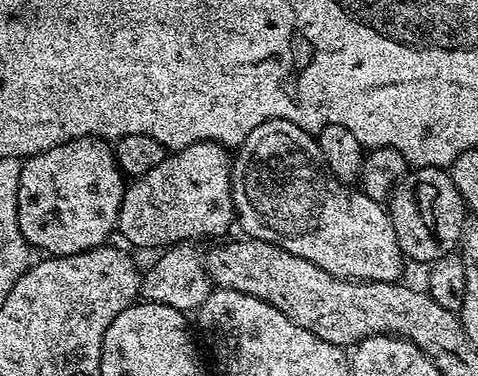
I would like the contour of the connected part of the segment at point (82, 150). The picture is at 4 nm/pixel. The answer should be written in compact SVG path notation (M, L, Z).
M80 137L77 141L67 141L61 145L56 145L53 149L47 149L44 153L38 153L35 157L27 158L20 167L20 186L18 187L18 223L20 230L29 246L33 250L45 249L45 254L53 257L69 257L75 253L88 253L91 249L101 248L104 241L111 233L115 234L118 229L120 219L120 205L124 202L126 192L126 178L120 172L120 166L116 163L116 154L113 146L107 140L95 137Z

